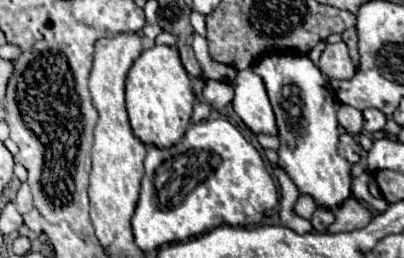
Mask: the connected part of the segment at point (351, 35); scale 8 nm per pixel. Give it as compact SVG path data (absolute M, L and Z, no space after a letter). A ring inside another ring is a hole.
M354 28L346 30L346 32L342 34L342 40L346 42L346 46L348 46L348 52L350 52L350 58L352 58L354 66L356 66L356 70L358 70L358 48L356 48L356 42L358 42L358 38L356 38L356 30L354 30Z

